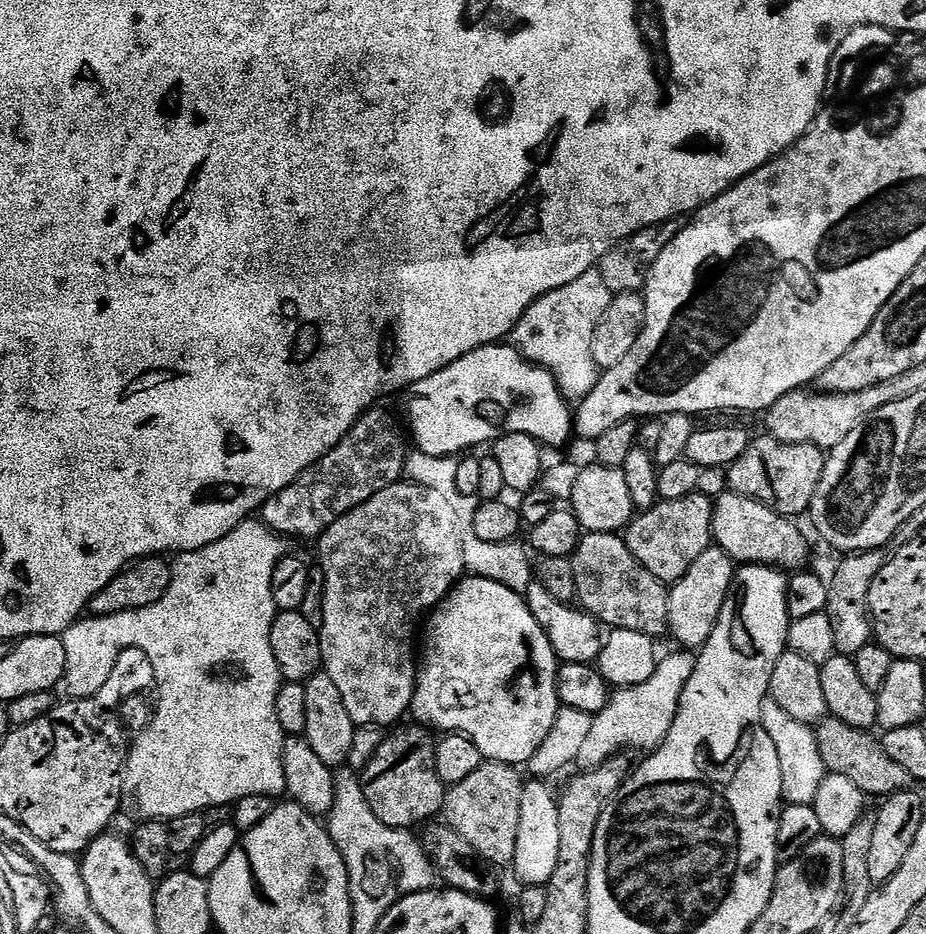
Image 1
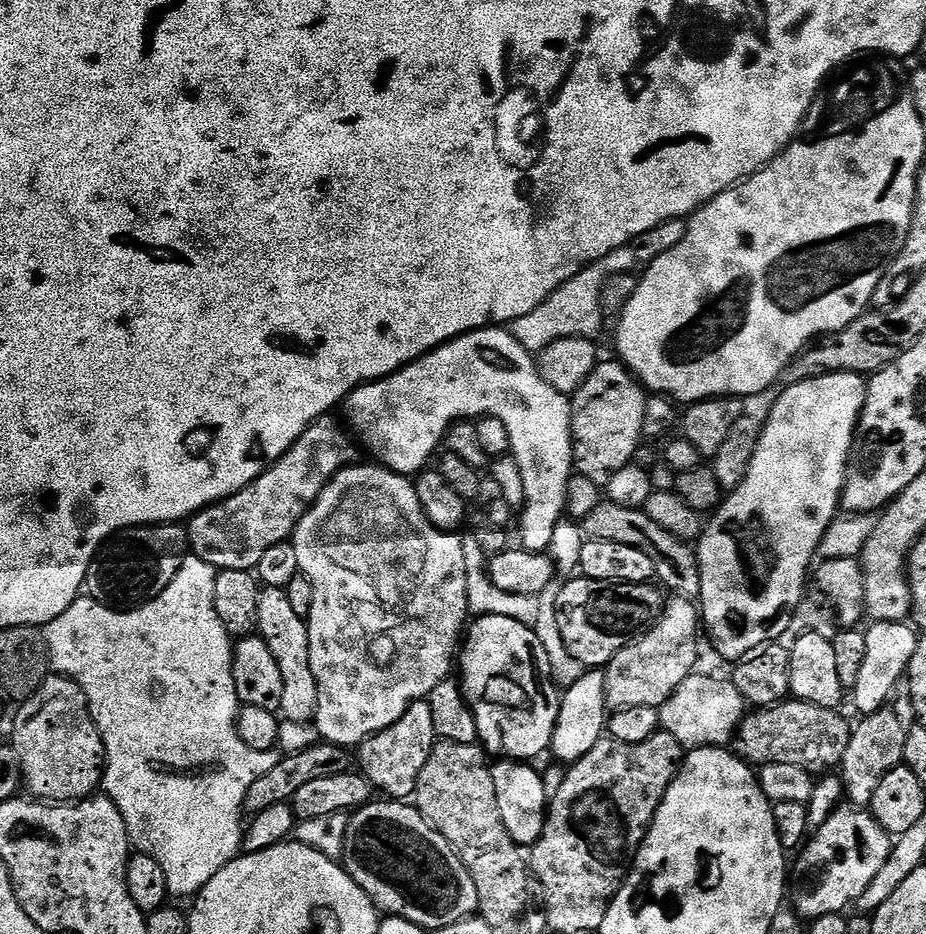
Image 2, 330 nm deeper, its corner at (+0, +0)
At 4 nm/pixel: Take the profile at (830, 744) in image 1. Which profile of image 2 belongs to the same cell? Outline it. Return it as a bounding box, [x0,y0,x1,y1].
[734,698,852,774]

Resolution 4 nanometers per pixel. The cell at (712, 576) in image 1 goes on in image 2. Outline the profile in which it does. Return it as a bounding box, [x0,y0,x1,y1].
[603,595,702,710]

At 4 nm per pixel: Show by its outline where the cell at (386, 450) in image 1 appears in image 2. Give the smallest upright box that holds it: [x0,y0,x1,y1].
[186,419,357,572]

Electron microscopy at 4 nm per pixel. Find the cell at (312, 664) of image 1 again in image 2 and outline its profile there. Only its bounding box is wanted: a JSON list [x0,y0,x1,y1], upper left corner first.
[214,570,282,712]

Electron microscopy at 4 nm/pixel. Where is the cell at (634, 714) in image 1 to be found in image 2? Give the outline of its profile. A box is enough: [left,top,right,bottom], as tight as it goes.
[659,672,748,750]

